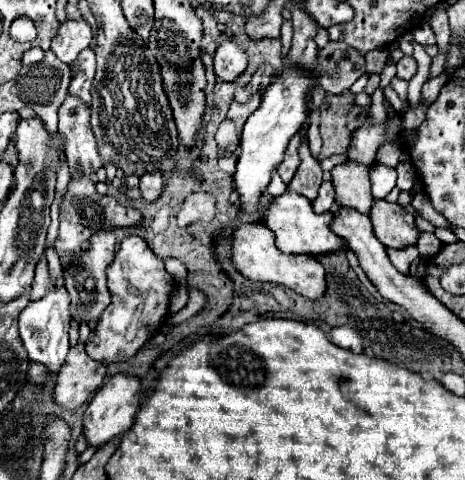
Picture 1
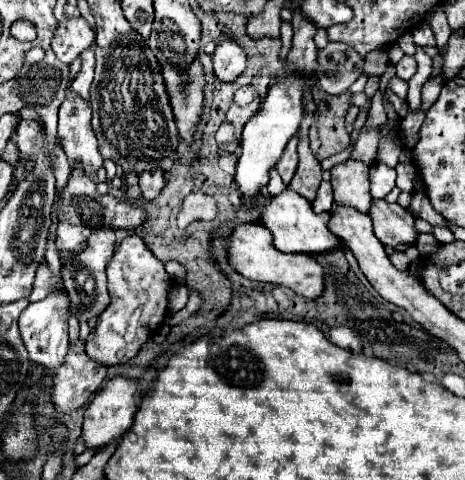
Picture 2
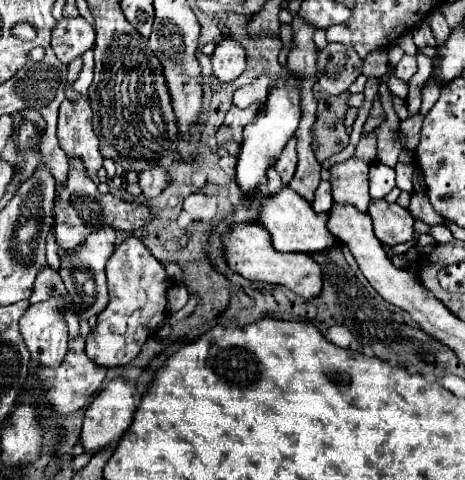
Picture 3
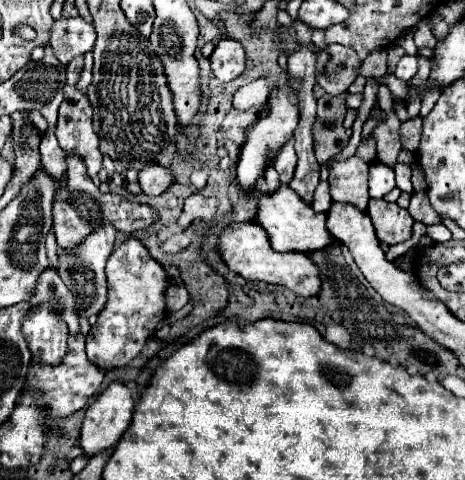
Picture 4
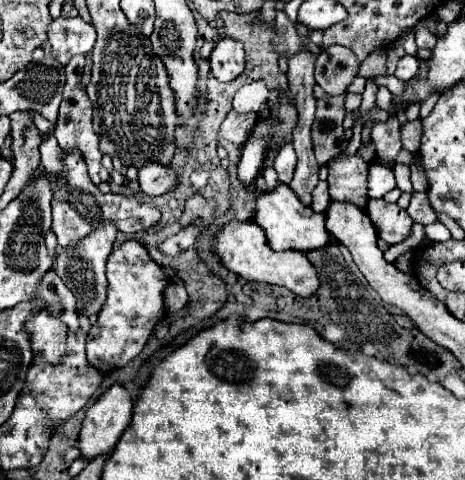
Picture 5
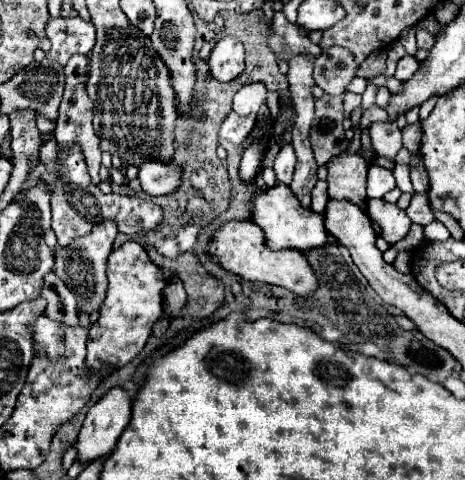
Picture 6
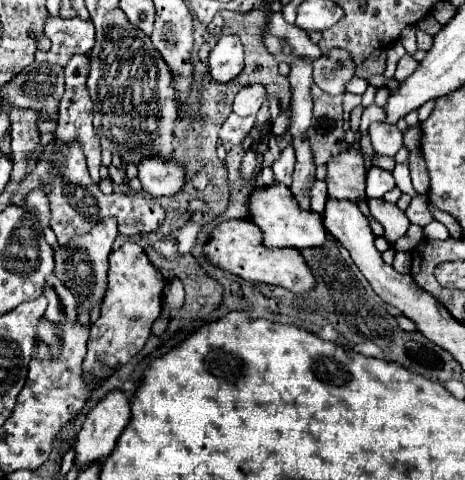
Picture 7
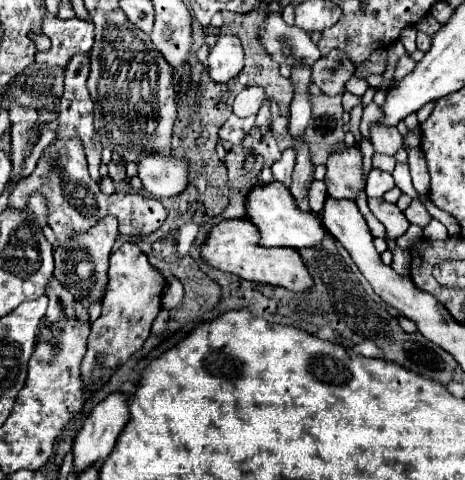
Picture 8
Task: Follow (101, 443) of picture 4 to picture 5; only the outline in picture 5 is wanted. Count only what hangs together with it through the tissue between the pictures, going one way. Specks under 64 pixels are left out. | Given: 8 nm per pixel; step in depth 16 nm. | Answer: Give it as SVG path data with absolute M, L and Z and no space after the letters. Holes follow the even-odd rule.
M114 384L106 394L102 394L96 400L94 406L88 408L86 418L84 418L84 424L82 424L82 430L80 430L80 436L78 436L78 450L80 450L80 458L82 460L88 460L90 462L96 456L108 454L116 446L116 442L120 440L122 432L130 424L132 404L134 404L134 400L132 400L130 392L124 386Z

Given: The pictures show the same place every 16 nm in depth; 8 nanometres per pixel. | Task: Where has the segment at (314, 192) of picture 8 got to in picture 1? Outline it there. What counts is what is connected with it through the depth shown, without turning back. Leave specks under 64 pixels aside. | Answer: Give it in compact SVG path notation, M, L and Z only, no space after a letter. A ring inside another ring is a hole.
M324 182L322 186L320 186L320 190L318 190L318 196L316 196L316 200L312 202L312 206L314 206L314 212L328 212L328 210L332 210L334 208L334 188L332 188L332 184L330 182Z

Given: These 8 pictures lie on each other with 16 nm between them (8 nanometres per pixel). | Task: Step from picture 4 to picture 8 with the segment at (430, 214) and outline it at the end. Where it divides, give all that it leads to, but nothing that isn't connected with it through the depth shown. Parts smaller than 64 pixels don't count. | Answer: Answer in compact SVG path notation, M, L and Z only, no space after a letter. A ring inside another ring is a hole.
M412 200L412 204L404 210L404 216L408 218L410 224L416 224L420 228L426 228L428 222L432 220L432 216L426 212L424 204L420 204L420 200Z

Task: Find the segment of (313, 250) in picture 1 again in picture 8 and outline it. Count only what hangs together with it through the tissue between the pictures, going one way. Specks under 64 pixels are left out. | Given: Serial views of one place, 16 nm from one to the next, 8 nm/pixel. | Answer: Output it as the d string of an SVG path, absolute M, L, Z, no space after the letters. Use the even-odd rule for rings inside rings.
M270 182L270 184L256 184L250 188L250 192L246 194L246 218L256 224L258 232L260 232L260 244L262 246L286 246L286 248L308 248L312 244L320 244L320 240L324 238L324 228L318 220L318 216L314 212L296 212L296 204L288 192L288 188L280 182Z

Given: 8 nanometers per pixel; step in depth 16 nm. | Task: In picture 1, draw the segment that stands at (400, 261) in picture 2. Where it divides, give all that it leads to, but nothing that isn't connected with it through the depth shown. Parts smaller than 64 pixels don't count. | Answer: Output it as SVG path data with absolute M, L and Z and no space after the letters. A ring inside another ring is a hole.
M416 246L408 247L404 250L396 250L386 247L386 252L394 267L405 274L409 274L410 264L420 257Z

